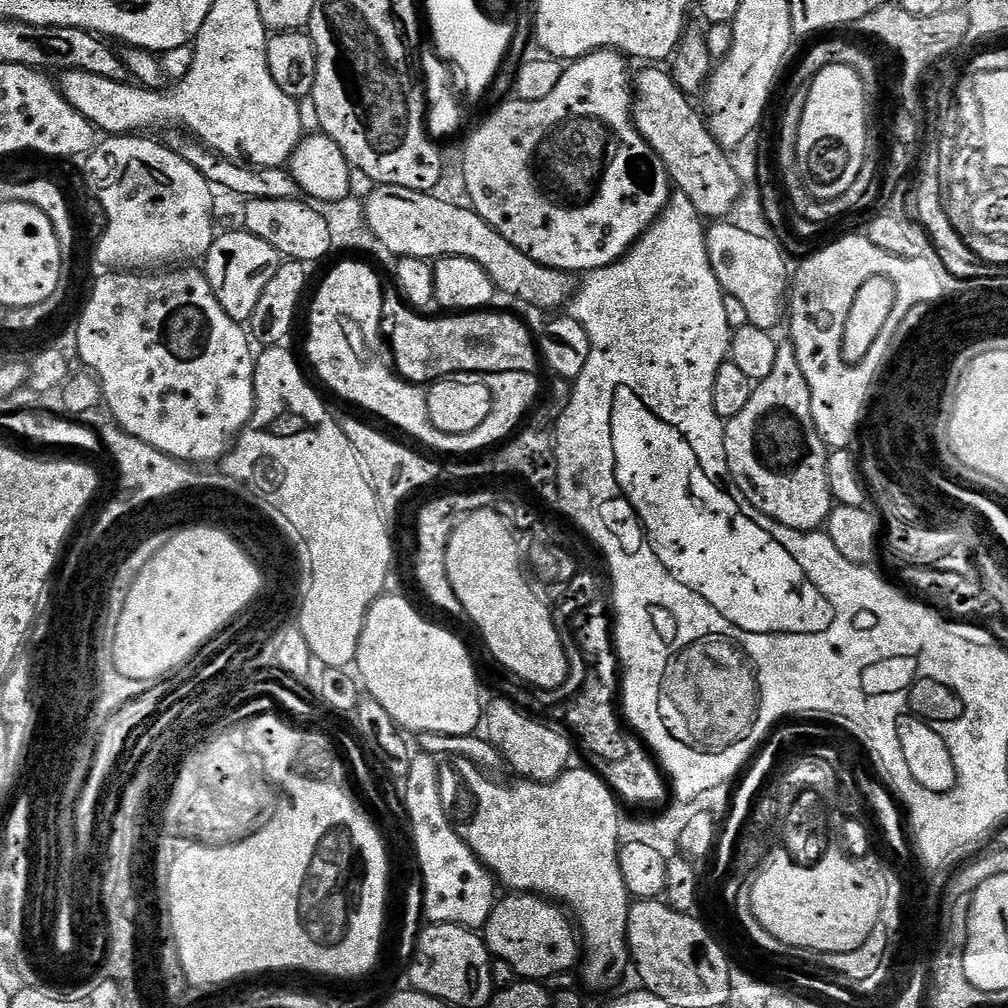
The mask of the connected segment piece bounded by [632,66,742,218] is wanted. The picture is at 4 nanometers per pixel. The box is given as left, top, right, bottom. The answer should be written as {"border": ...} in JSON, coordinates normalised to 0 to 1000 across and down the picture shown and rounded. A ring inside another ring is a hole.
{"border":[[[639,65],[629,75],[629,102],[627,119],[637,137],[657,157],[663,178],[688,200],[695,215],[718,216],[733,200],[735,181],[723,159],[723,152],[714,146],[700,122],[699,116],[690,112],[684,92],[670,83],[666,74],[655,65]]]}

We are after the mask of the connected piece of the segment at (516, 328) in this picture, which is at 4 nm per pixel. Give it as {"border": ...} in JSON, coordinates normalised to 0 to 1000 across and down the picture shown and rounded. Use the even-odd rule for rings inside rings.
{"border":[[[385,288],[381,292],[379,304],[379,329],[383,341],[389,344],[388,356],[396,372],[414,383],[428,382],[430,377],[438,377],[452,369],[471,369],[487,371],[489,369],[532,369],[534,361],[534,341],[524,330],[524,325],[512,313],[503,313],[500,310],[489,308],[464,308],[459,312],[437,312],[434,317],[428,317],[416,309],[410,308],[399,297],[396,289]]]}

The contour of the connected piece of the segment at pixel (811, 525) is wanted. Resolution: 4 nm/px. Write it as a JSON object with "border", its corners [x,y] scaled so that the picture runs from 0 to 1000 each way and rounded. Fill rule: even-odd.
{"border":[[[785,339],[772,340],[772,355],[768,355],[768,367],[764,367],[763,373],[747,384],[744,399],[740,399],[739,405],[720,418],[718,441],[720,458],[724,462],[728,478],[756,510],[793,528],[808,528],[818,523],[821,511],[827,503],[821,477],[823,445],[812,431],[812,423],[808,423],[804,383],[800,383],[800,371],[796,371],[796,363],[792,363],[792,351]]]}

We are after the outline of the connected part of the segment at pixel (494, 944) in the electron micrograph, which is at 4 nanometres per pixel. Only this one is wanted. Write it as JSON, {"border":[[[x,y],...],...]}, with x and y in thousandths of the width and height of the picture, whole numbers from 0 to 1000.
{"border":[[[513,885],[504,887],[504,890],[493,892],[488,900],[488,906],[478,922],[480,936],[491,951],[506,954],[510,958],[513,969],[533,974],[544,974],[547,968],[555,964],[563,964],[572,959],[577,948],[577,937],[573,932],[573,921],[568,910],[555,896],[526,885]]]}

